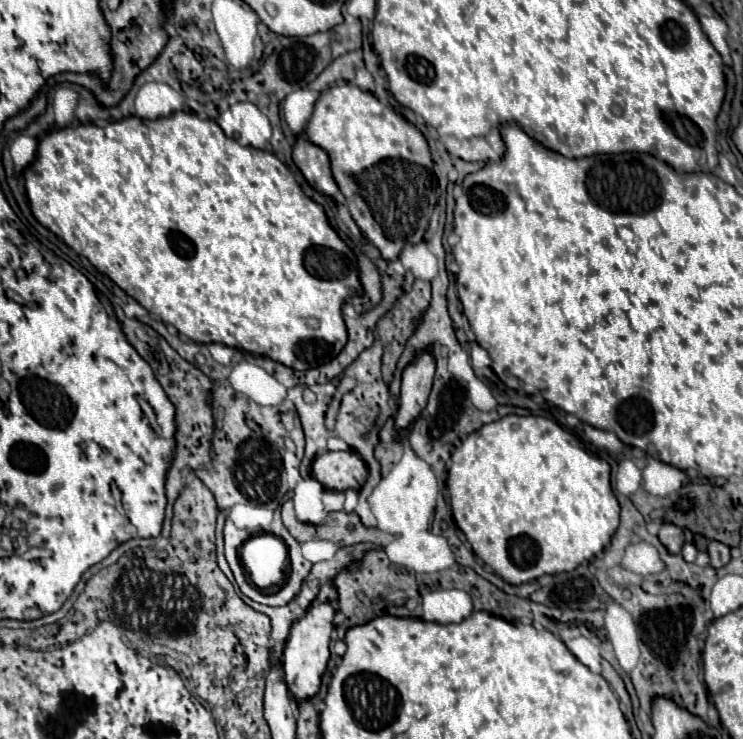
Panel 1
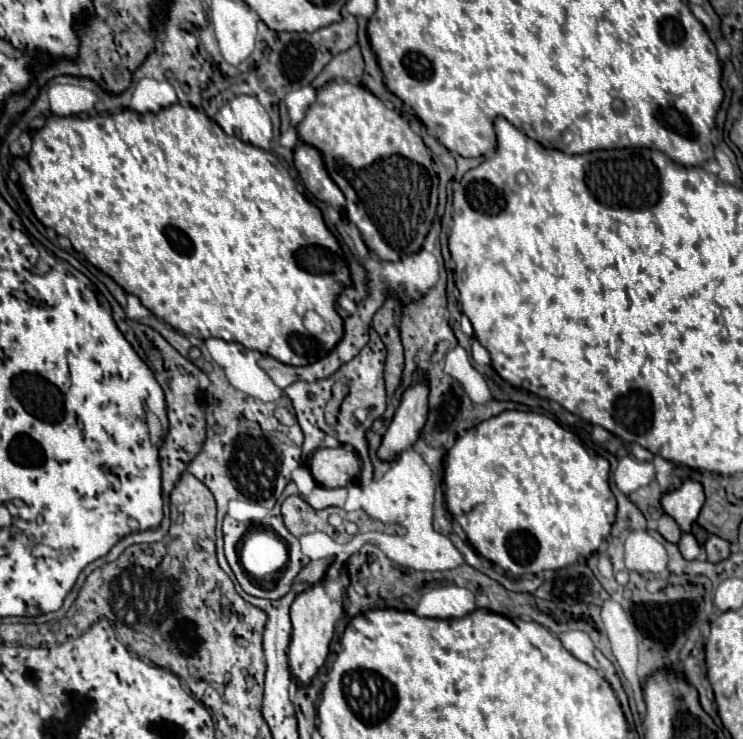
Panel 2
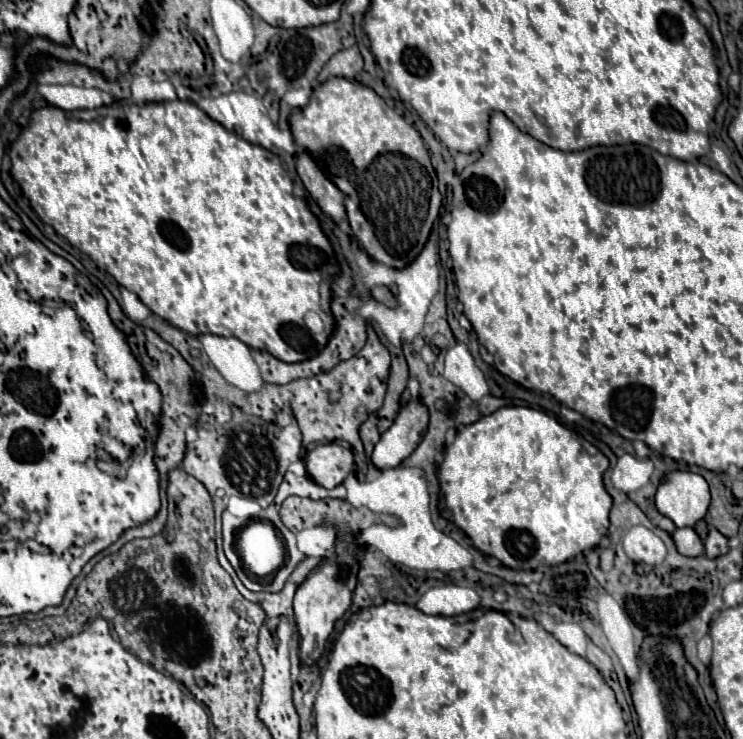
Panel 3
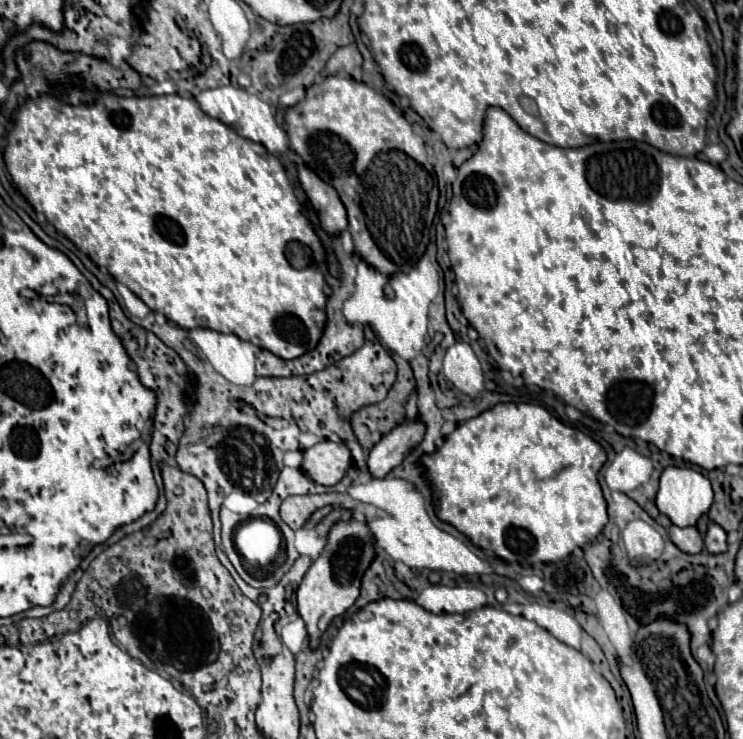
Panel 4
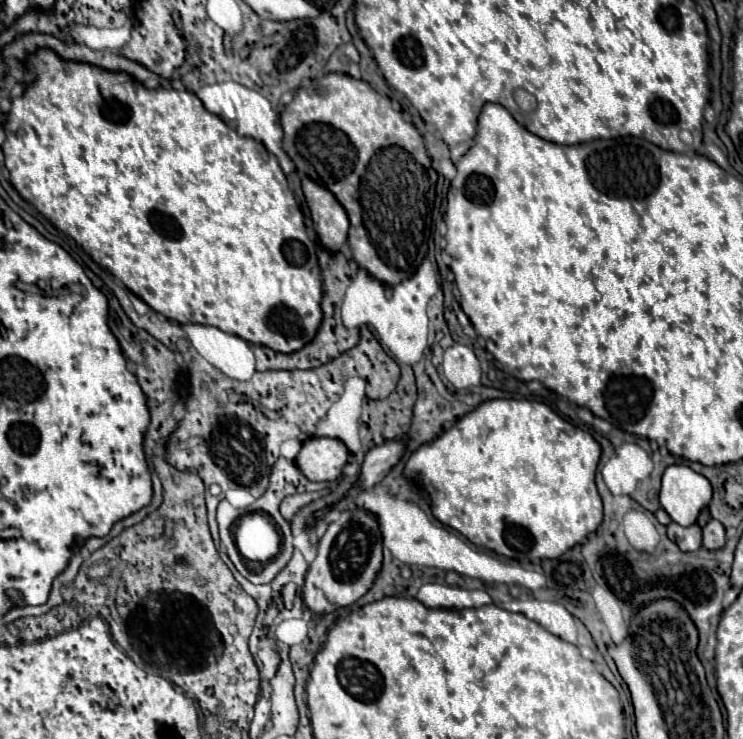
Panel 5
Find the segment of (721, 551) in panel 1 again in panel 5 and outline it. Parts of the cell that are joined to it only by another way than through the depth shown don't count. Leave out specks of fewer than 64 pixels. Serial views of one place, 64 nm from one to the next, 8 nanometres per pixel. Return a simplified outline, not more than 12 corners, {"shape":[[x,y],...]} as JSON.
{"shape":[[710,520],[702,528],[704,548],[720,550],[726,544],[724,526]]}

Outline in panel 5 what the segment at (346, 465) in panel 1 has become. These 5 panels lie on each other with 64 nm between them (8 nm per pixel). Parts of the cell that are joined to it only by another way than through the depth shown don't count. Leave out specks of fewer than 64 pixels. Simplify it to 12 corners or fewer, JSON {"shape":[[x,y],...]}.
{"shape":[[316,436],[296,466],[312,482],[342,476],[350,452],[342,440]]}

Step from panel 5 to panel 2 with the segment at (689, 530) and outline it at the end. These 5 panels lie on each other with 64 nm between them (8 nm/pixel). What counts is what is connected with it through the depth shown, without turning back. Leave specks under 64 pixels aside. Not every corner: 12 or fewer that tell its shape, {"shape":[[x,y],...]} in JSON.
{"shape":[[682,534],[678,550],[686,560],[696,560],[700,546],[692,534]]}

